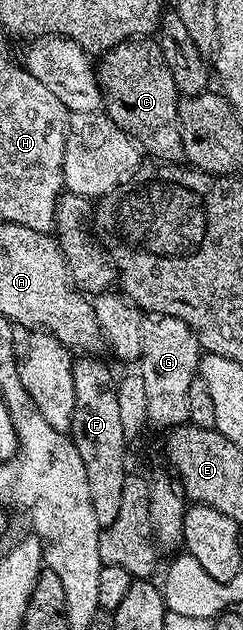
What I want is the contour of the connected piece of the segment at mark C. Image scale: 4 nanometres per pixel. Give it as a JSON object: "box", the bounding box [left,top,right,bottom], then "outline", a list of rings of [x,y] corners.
{"box":[96,37,184,164],"outline":[[[155,37],[127,38],[122,44],[104,51],[98,58],[96,82],[100,86],[103,113],[114,124],[118,124],[118,128],[126,131],[145,155],[153,154],[156,157],[153,159],[164,164],[176,164],[184,158],[180,131],[182,95],[176,91],[174,76],[170,76],[170,64],[166,64],[166,56],[162,56],[162,48]]]}

